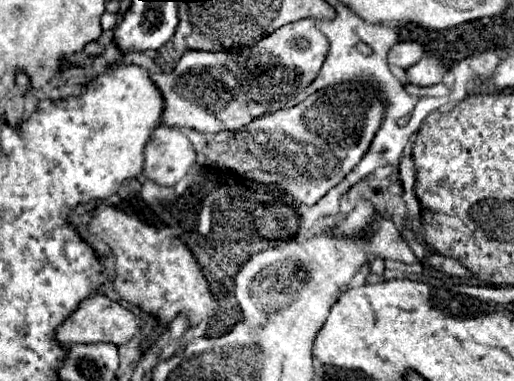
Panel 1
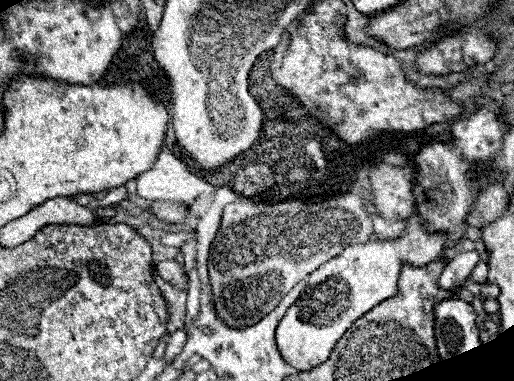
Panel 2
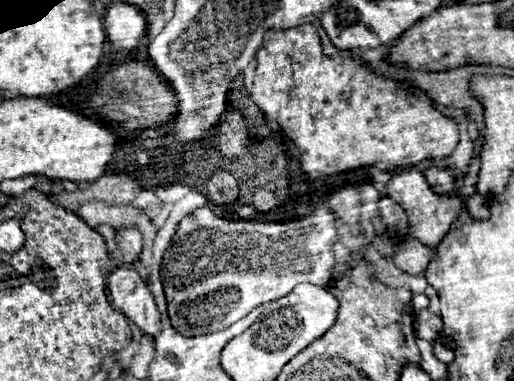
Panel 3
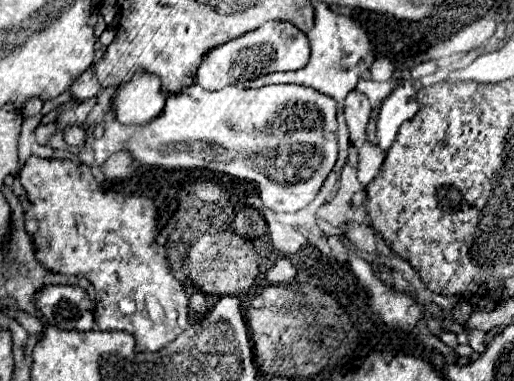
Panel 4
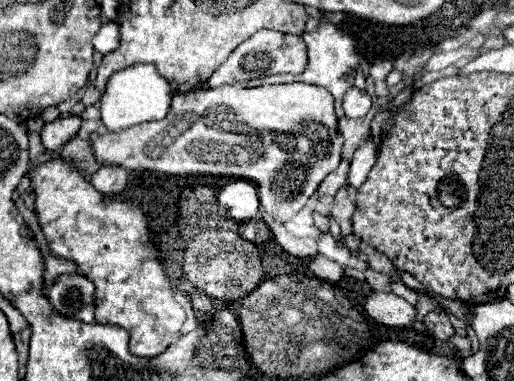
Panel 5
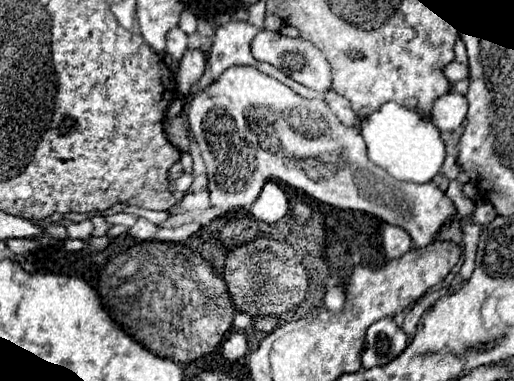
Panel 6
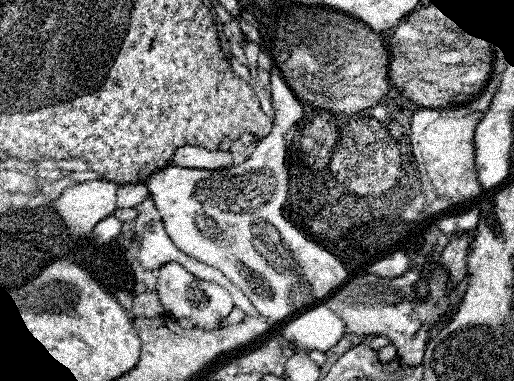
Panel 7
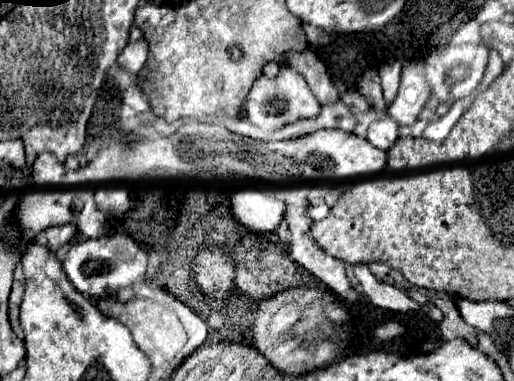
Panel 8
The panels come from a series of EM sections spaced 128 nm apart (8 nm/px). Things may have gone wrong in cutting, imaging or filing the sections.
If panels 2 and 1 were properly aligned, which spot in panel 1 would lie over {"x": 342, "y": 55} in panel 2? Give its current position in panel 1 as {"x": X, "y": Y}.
{"x": 143, "y": 306}

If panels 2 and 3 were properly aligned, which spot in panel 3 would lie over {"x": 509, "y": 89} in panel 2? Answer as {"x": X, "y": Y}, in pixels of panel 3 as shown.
{"x": 485, "y": 129}

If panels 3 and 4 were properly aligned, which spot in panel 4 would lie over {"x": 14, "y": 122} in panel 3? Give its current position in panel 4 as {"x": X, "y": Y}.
{"x": 413, "y": 345}

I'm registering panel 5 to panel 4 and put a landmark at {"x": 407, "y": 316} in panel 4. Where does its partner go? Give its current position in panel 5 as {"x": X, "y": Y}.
{"x": 407, "y": 315}

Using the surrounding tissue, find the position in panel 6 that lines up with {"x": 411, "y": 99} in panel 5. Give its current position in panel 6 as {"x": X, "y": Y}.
{"x": 141, "y": 47}

